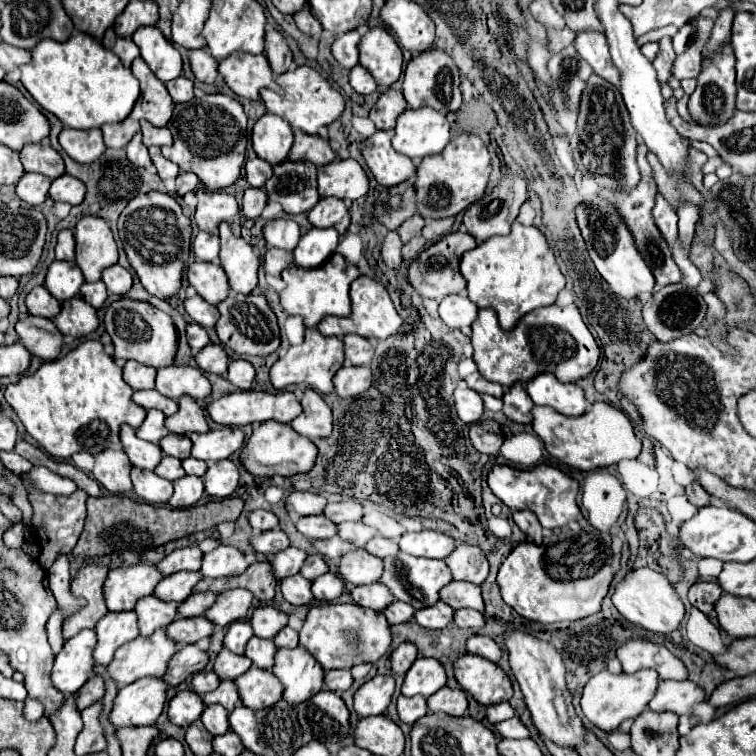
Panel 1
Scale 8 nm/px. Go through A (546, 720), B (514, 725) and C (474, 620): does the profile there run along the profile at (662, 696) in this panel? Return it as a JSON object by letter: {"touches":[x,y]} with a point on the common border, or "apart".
{"A":"apart","B":"apart","C":"apart"}

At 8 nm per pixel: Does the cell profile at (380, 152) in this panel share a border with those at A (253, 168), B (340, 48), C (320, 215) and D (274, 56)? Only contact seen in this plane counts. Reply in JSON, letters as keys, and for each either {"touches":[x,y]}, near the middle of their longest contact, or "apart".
{"A":"apart","B":"apart","C":"apart","D":"apart"}

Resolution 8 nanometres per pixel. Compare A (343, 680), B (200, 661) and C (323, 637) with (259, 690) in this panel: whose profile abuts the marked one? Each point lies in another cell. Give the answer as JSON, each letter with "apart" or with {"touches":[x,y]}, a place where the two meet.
{"A":"apart","B":"apart","C":"apart"}

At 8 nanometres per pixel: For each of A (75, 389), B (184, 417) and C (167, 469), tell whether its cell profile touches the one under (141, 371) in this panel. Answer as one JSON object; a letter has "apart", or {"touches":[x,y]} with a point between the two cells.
{"A":{"touches":[126,381]},"B":"apart","C":"apart"}

